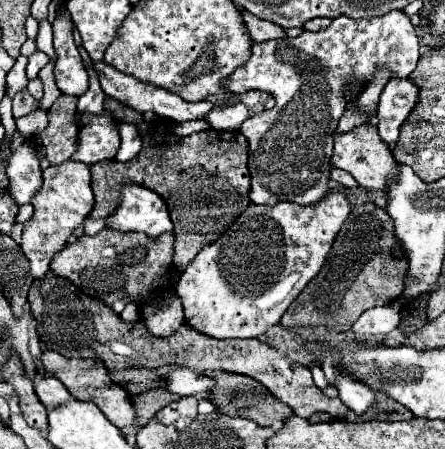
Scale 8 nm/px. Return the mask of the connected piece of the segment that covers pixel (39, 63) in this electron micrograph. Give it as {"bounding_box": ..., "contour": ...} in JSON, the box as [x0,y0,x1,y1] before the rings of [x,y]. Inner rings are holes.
{"bounding_box":[26,50,50,80],"contour":[[[36,50],[30,58],[28,58],[28,66],[26,66],[26,74],[28,74],[28,80],[34,80],[36,76],[38,76],[38,72],[46,66],[50,62],[50,58],[44,54],[44,52],[40,52],[40,50]]]}

